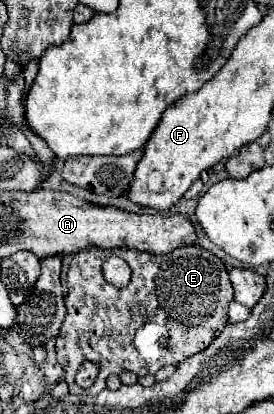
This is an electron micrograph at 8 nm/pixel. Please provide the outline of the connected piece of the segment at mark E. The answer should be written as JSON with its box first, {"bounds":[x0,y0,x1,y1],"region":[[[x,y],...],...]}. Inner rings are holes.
{"bounds":[57,247,233,395],"region":[[[87,247],[77,251],[67,271],[67,295],[65,295],[67,315],[57,335],[57,361],[67,373],[65,381],[69,385],[69,393],[97,395],[107,387],[105,381],[111,373],[121,375],[123,371],[133,371],[137,377],[145,377],[155,375],[167,363],[177,365],[183,359],[193,357],[195,353],[203,351],[223,331],[223,327],[227,325],[227,309],[231,301],[233,301],[233,287],[225,263],[203,247],[179,247],[167,255],[141,253],[125,247],[121,249]],[[109,255],[125,259],[133,271],[131,283],[123,289],[117,289],[103,279],[101,265]],[[83,361],[93,361],[101,367],[97,381],[89,389],[83,389],[75,383],[77,369],[81,367]]]}

